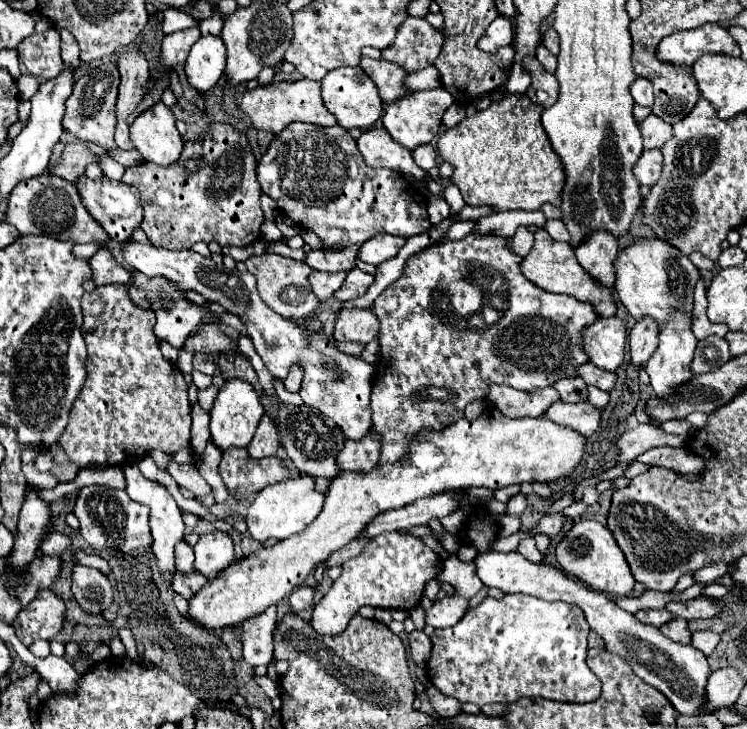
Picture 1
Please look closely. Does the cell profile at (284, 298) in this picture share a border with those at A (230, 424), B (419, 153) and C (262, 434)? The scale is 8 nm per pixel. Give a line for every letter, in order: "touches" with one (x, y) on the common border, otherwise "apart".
A: apart
B: apart
C: apart

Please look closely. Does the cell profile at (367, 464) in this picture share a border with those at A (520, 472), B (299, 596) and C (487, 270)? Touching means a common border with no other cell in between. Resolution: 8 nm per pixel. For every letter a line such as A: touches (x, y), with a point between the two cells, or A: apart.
A: touches (358, 473)
B: apart
C: touches (379, 446)

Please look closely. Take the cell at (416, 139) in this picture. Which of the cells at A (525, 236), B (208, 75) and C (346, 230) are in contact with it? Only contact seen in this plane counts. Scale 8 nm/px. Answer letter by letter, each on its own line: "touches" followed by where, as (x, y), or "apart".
A: apart
B: apart
C: apart

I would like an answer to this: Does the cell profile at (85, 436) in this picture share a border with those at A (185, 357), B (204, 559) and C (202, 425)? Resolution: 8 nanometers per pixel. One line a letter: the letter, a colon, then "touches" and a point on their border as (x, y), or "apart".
A: touches (178, 368)
B: apart
C: touches (190, 425)

